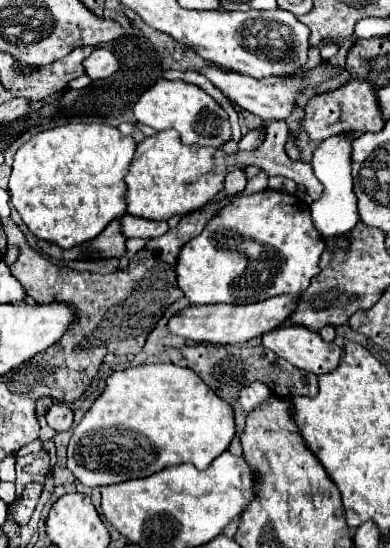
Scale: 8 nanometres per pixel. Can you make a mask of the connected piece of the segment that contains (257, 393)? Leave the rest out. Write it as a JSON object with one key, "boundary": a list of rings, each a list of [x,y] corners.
{"boundary":[[[254,382],[252,386],[246,386],[246,388],[240,392],[242,410],[244,410],[246,414],[250,414],[254,408],[266,404],[270,396],[272,396],[272,392],[268,390],[268,386],[264,386],[262,382]]]}

